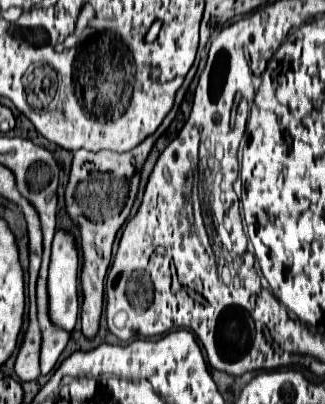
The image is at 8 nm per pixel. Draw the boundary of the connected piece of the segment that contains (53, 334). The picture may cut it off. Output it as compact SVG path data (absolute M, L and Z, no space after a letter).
M38 316L40 332L42 332L42 354L40 354L40 372L48 374L56 360L60 358L70 334L54 324L50 324L48 316Z

